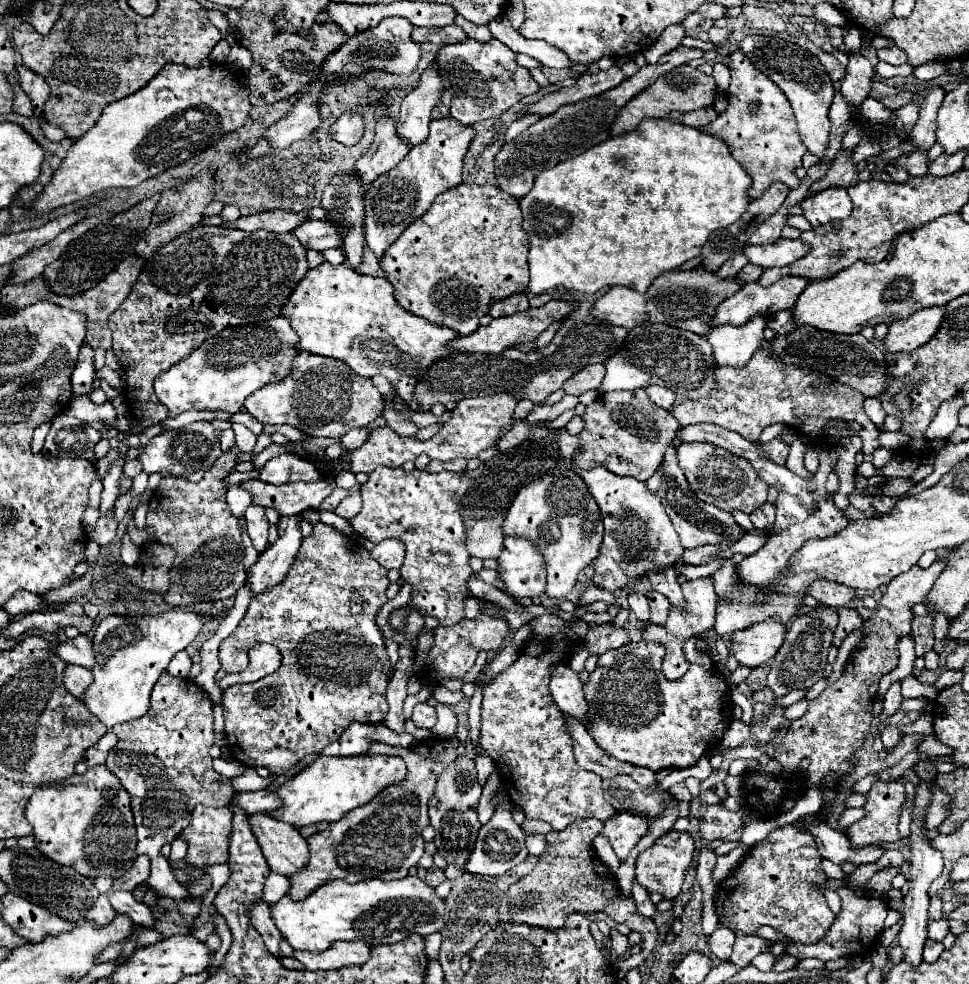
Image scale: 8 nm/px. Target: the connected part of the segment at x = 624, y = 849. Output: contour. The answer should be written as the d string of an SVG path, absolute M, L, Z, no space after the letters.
M621 811L621 813L615 813L609 821L605 821L601 835L605 835L613 851L621 859L625 859L629 851L639 843L639 839L647 835L647 829L649 829L649 819L643 813Z

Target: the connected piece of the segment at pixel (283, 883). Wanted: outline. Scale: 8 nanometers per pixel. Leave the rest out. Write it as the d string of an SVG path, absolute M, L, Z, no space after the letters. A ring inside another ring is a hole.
M275 871L269 873L269 879L265 881L265 887L263 887L263 901L273 905L277 903L285 893L289 891L289 879L285 875L279 875Z

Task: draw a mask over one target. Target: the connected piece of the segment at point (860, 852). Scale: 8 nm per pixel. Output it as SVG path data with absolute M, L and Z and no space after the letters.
M811 815L803 817L801 823L807 831L813 833L819 853L837 865L841 865L841 863L855 863L855 865L875 863L883 855L883 849L879 845L869 845L869 847L861 847L861 849L853 847L845 833L831 829L827 823L817 823L815 817L811 817Z

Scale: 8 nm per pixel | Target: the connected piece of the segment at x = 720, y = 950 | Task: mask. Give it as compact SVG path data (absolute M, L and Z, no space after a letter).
M717 927L717 931L707 939L713 955L719 961L729 961L729 955L731 955L731 949L733 949L733 941L735 941L735 935L731 935L731 931L725 929L725 927Z

